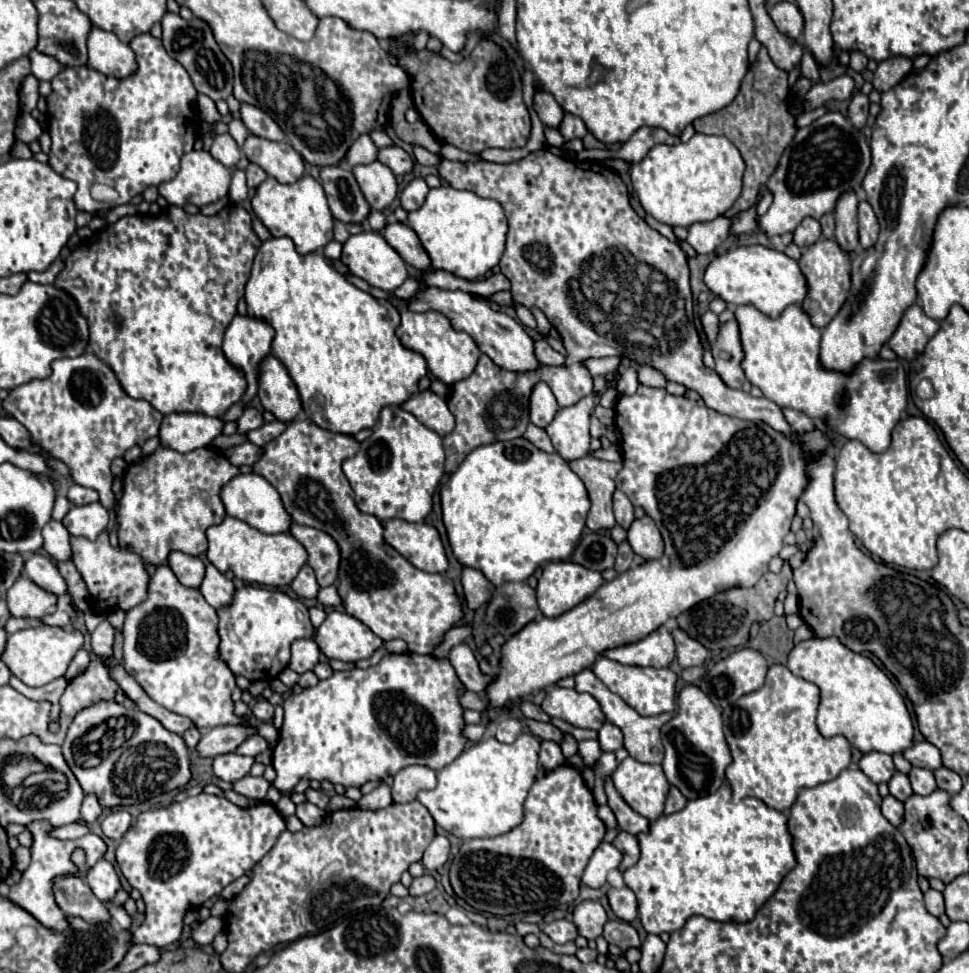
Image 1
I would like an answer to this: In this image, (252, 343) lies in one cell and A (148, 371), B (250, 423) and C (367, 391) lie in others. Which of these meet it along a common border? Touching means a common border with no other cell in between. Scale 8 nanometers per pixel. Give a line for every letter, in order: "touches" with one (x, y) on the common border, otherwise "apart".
A: touches (232, 366)
B: touches (241, 412)
C: touches (269, 325)

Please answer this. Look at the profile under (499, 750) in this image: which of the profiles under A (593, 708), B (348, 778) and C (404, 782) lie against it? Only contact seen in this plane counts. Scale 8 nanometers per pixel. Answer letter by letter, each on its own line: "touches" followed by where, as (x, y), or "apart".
A: apart
B: touches (454, 759)
C: touches (428, 789)

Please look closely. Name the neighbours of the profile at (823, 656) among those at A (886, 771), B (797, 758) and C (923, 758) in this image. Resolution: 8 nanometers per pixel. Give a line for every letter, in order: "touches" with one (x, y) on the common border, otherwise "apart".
A: touches (878, 752)
B: touches (817, 707)
C: touches (907, 747)

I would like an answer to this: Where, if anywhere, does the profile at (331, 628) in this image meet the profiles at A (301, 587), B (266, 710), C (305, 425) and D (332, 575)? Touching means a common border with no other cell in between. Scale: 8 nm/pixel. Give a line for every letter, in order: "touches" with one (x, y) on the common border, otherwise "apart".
A: apart
B: apart
C: touches (364, 624)
D: apart

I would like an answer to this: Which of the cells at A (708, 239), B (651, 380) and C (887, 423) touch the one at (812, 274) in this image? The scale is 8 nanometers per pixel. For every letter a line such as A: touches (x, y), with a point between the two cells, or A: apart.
A: apart
B: apart
C: touches (809, 318)

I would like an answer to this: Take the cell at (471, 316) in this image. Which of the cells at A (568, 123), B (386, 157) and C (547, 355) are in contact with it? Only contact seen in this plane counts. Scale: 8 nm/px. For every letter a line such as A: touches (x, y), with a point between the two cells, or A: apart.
A: apart
B: apart
C: touches (536, 354)

